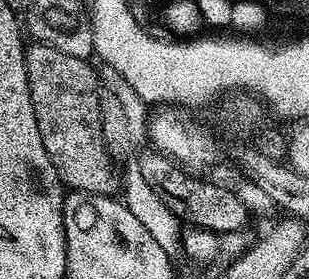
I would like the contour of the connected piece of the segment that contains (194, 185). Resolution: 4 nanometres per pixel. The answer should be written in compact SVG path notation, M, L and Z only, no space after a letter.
M149 148L144 151L138 162L135 162L135 169L147 180L147 185L159 200L171 213L182 223L199 230L209 230L218 236L233 234L236 230L244 228L251 222L251 216L247 208L243 206L243 200L239 200L236 189L225 186L215 186L211 182L199 182L198 177L182 170L172 158L165 154L159 154L156 150Z

